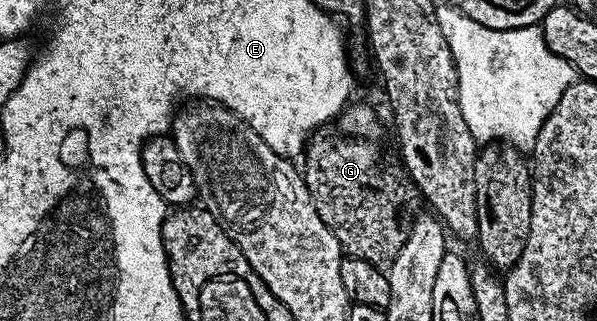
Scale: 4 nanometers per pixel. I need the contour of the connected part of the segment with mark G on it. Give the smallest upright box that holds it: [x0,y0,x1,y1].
[305,132,413,268]

